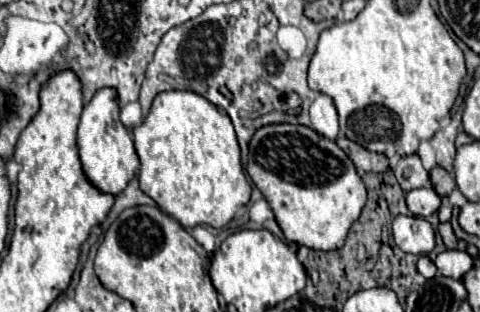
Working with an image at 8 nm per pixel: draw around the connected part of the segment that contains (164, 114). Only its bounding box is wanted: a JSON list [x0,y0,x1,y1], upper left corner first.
[133,90,251,228]

